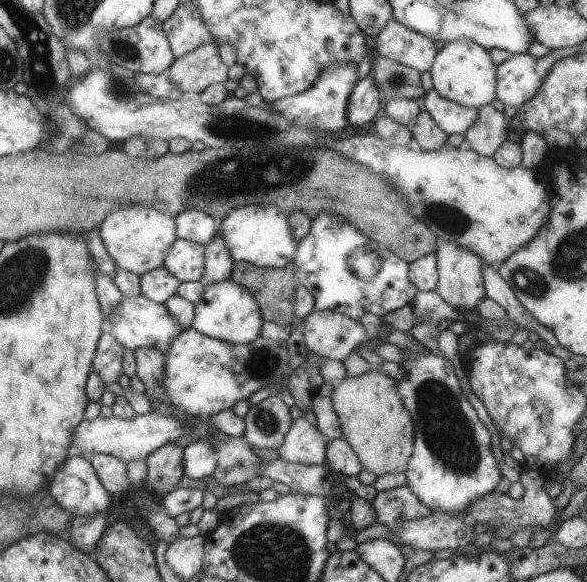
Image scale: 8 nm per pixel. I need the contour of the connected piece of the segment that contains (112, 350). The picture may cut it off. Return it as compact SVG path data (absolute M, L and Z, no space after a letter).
M106 329L101 334L96 350L97 352L92 362L92 372L95 372L105 382L105 385L118 382L118 378L123 371L124 347L119 345L119 342L114 340Z

